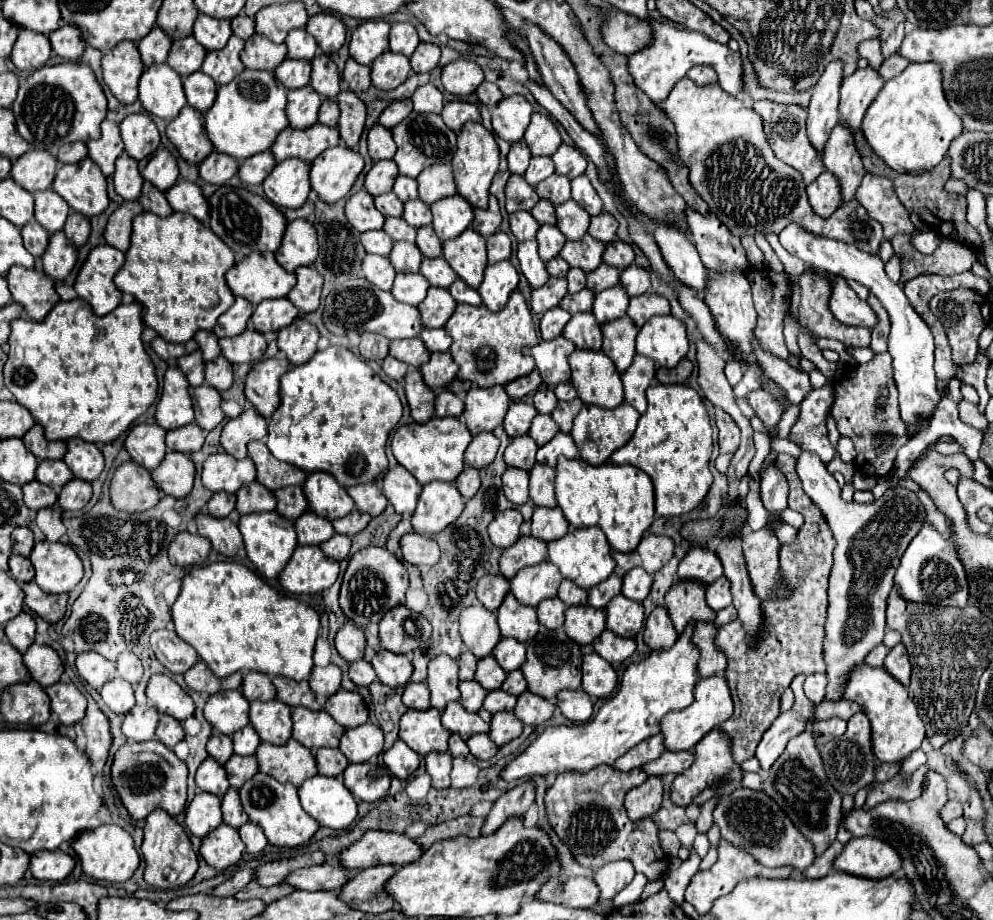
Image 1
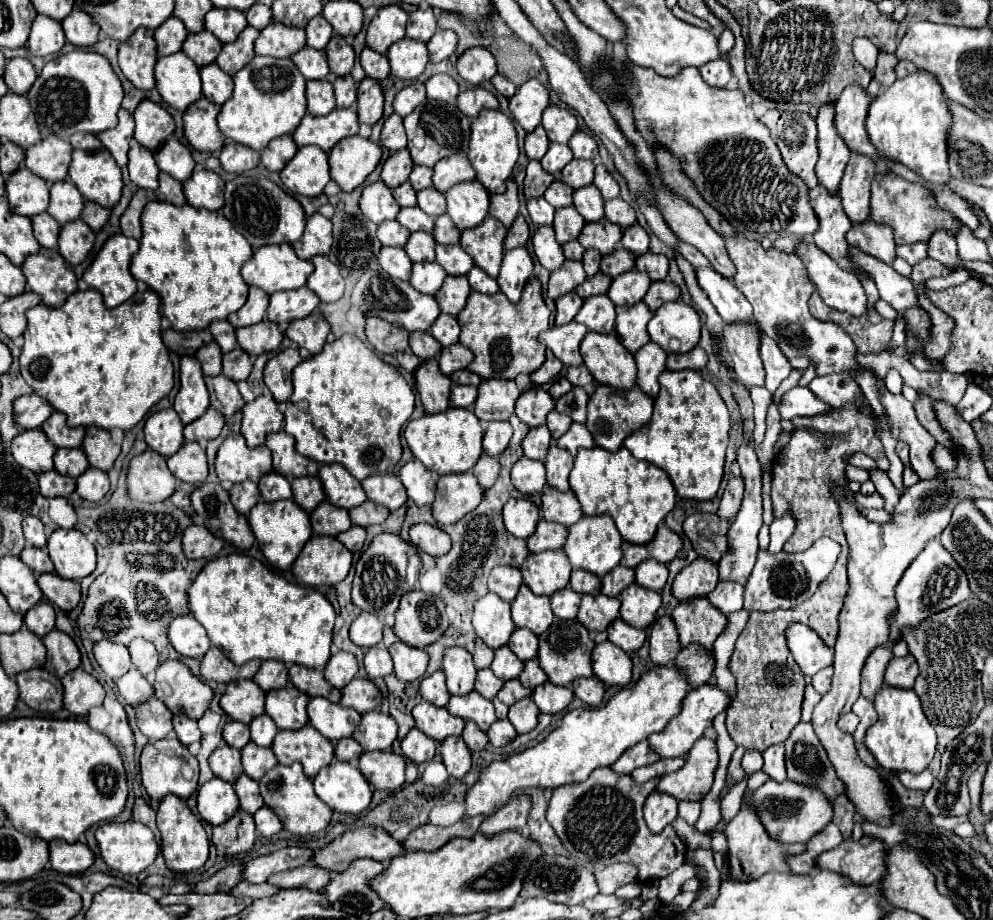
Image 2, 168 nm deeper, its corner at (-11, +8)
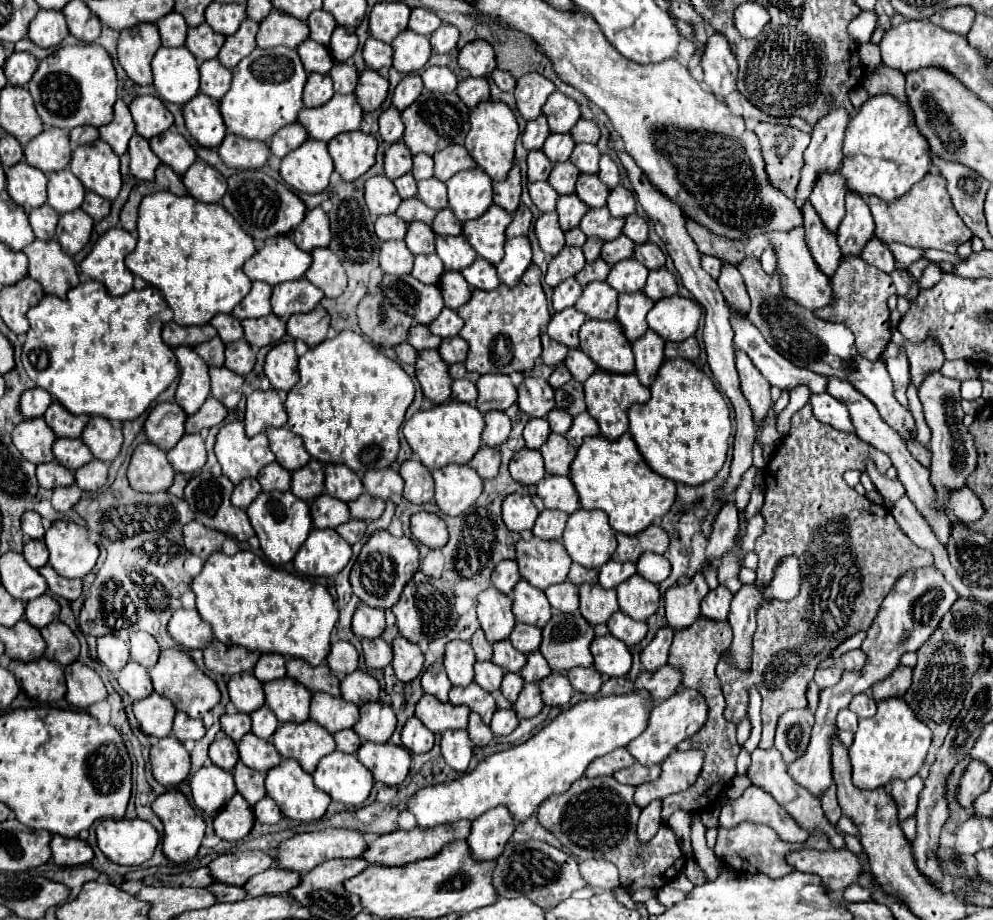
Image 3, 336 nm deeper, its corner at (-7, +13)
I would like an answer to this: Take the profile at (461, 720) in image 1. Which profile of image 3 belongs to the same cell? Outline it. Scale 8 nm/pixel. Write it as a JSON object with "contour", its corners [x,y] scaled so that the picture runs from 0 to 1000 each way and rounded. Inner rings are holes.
{"contour":[[[473,742],[471,747],[455,747],[453,749],[453,764],[455,766],[469,766],[473,773],[481,775],[485,784],[491,788],[497,773],[499,764],[493,753],[483,749],[479,742]]]}

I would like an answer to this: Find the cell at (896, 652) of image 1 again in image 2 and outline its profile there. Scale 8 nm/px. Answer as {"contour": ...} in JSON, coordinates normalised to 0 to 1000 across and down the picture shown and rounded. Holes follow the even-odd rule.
{"contour":[[[918,711],[912,715],[898,715],[890,733],[890,743],[916,750],[922,741],[922,735],[924,735],[924,722],[918,715]]]}

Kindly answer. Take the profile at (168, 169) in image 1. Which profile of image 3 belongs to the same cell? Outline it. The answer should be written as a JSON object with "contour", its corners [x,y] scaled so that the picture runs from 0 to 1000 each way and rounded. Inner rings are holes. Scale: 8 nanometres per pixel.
{"contour":[[[167,142],[161,149],[151,151],[151,162],[157,166],[157,171],[173,182],[179,190],[185,190],[189,182],[197,175],[195,162],[189,158],[189,153],[181,145]]]}

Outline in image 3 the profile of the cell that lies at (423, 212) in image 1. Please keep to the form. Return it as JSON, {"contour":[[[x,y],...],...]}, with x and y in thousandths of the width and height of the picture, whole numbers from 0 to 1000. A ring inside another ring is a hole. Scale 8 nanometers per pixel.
{"contour":[[[429,195],[429,197],[421,197],[421,216],[427,218],[431,225],[443,229],[451,223],[451,214],[449,214],[449,201],[445,197]]]}

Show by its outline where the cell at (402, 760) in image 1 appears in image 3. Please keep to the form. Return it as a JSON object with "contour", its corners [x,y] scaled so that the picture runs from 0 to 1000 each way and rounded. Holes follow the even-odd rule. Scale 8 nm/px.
{"contour":[[[415,779],[405,792],[405,810],[413,818],[431,818],[437,810],[437,799],[419,779]]]}

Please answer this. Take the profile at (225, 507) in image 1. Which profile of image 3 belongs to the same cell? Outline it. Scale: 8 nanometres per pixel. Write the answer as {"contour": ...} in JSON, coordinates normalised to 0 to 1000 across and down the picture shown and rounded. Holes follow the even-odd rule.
{"contour":[[[246,521],[244,525],[238,527],[236,536],[234,536],[234,549],[242,551],[242,553],[248,553],[256,542],[258,538],[262,536],[262,525],[258,521]]]}

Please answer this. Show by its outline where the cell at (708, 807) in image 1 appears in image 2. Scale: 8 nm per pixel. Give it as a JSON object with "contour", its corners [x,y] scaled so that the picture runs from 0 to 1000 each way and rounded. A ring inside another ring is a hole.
{"contour":[[[743,811],[743,813],[741,813],[741,817],[739,817],[739,822],[737,822],[737,828],[735,828],[735,833],[733,833],[733,846],[731,846],[733,852],[741,852],[743,848],[749,846],[749,837],[745,835],[745,826],[747,826],[747,822],[749,822],[750,817],[751,813],[749,813],[749,811]]]}

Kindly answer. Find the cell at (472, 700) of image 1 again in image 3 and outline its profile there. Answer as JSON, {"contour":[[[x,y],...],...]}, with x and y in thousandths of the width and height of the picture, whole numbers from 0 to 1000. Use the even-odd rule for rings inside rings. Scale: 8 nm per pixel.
{"contour":[[[479,718],[477,721],[477,742],[481,742],[487,751],[495,753],[504,749],[508,729],[499,725],[495,718]]]}

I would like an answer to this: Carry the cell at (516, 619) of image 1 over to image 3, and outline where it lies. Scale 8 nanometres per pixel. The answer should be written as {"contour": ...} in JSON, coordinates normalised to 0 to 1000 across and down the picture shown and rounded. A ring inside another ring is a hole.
{"contour":[[[524,629],[520,640],[516,642],[516,649],[518,649],[516,666],[518,666],[520,675],[534,677],[534,679],[540,679],[544,684],[554,675],[555,659],[548,642],[540,640],[532,632]]]}

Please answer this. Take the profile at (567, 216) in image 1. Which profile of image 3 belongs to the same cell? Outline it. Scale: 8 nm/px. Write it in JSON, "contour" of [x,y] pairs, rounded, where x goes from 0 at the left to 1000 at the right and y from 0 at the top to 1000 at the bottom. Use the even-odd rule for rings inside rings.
{"contour":[[[584,190],[582,192],[582,199],[580,199],[580,212],[594,225],[594,227],[604,227],[610,223],[610,216],[612,216],[612,205],[610,201],[600,192],[588,192]]]}

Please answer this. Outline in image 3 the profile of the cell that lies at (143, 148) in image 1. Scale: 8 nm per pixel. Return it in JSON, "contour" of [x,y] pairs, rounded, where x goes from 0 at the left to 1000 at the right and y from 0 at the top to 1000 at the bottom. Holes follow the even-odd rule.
{"contour":[[[153,103],[137,105],[131,112],[131,121],[137,134],[137,142],[147,151],[165,145],[175,134],[173,123],[165,116],[165,112],[159,105]]]}

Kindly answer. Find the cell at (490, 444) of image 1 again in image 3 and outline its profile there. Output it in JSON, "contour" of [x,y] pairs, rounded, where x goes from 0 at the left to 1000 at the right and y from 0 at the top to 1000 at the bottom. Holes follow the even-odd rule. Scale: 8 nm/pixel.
{"contour":[[[504,447],[489,449],[487,455],[489,455],[489,464],[485,468],[485,482],[489,486],[497,486],[499,488],[512,477],[514,455],[512,455],[510,449],[504,449]]]}

